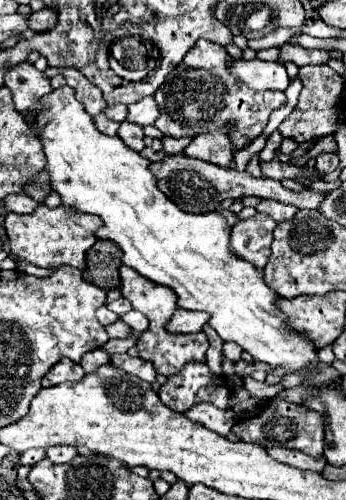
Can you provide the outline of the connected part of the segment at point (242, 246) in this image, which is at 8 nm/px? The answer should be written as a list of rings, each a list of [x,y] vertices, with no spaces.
[[[259,212],[253,218],[239,220],[231,228],[231,252],[241,260],[251,262],[257,270],[263,270],[271,254],[269,246],[273,242],[273,230],[273,220]]]

